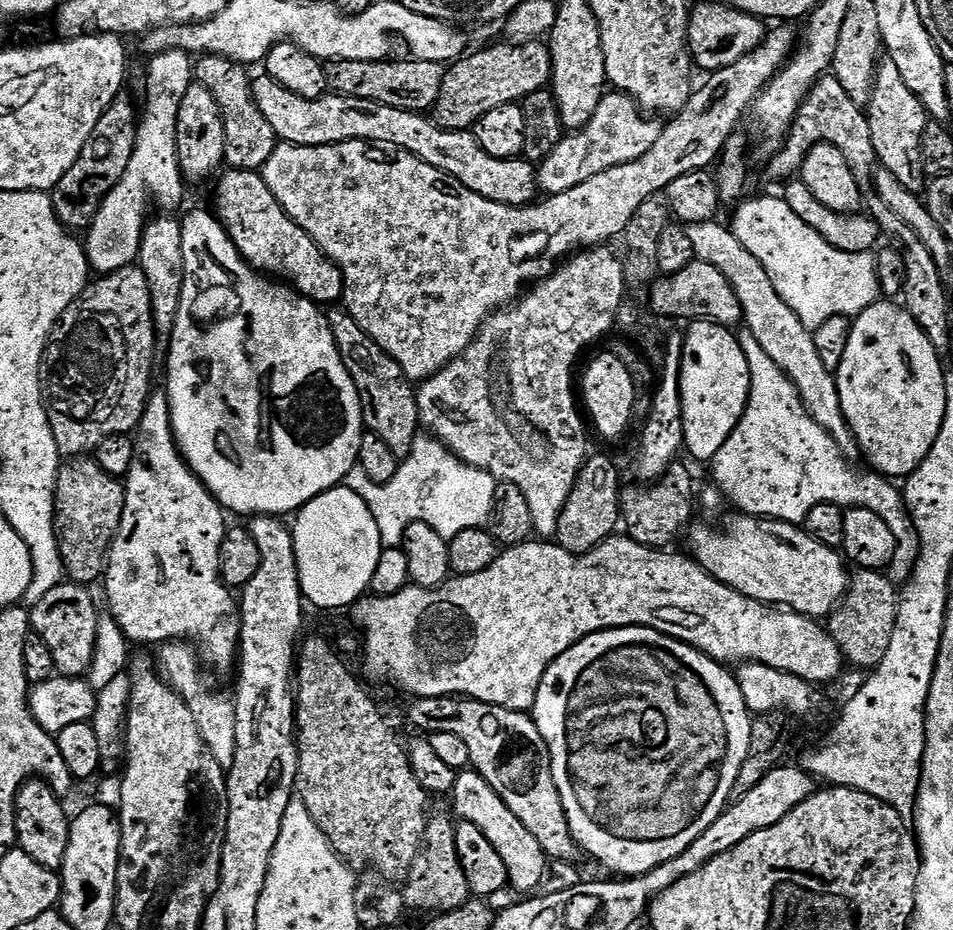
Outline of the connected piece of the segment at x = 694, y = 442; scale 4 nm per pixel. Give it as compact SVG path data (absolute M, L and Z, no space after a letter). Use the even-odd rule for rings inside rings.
M709 320L687 325L684 354L680 363L680 397L684 423L684 448L696 460L710 462L722 450L726 438L746 410L750 394L750 366L740 345L740 336L731 328Z

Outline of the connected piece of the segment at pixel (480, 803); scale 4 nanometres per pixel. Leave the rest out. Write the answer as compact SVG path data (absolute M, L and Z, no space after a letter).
M464 770L457 775L455 796L456 808L461 812L459 815L474 826L478 826L478 830L482 830L486 838L490 838L490 846L494 846L494 850L502 854L502 862L506 862L509 885L524 892L520 894L535 893L539 889L536 887L543 882L544 875L548 872L548 864L550 865L550 858L542 850L538 838L534 838L534 834L530 834L530 830L526 830L526 826L518 822L516 815L508 809L506 802L502 802L500 795L488 785L486 778L482 778L474 770Z

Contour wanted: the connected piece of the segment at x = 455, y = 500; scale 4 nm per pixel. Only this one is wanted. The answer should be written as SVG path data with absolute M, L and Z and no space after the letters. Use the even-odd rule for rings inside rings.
M420 434L417 435L410 454L399 461L397 473L390 482L376 484L366 474L364 468L355 466L348 472L346 486L351 492L358 494L362 502L366 502L370 514L374 514L374 522L378 522L378 534L384 547L399 548L403 545L406 530L414 522L424 522L426 526L438 530L438 534L442 534L442 538L446 541L453 540L455 536L462 534L462 530L485 527L494 516L498 481L486 470L475 468L466 461L459 460L442 440L436 439L431 434Z

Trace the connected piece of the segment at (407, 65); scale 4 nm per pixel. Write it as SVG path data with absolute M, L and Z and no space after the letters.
M384 59L380 61L333 60L327 65L328 87L335 95L369 100L417 114L435 109L444 85L445 65L438 62Z

